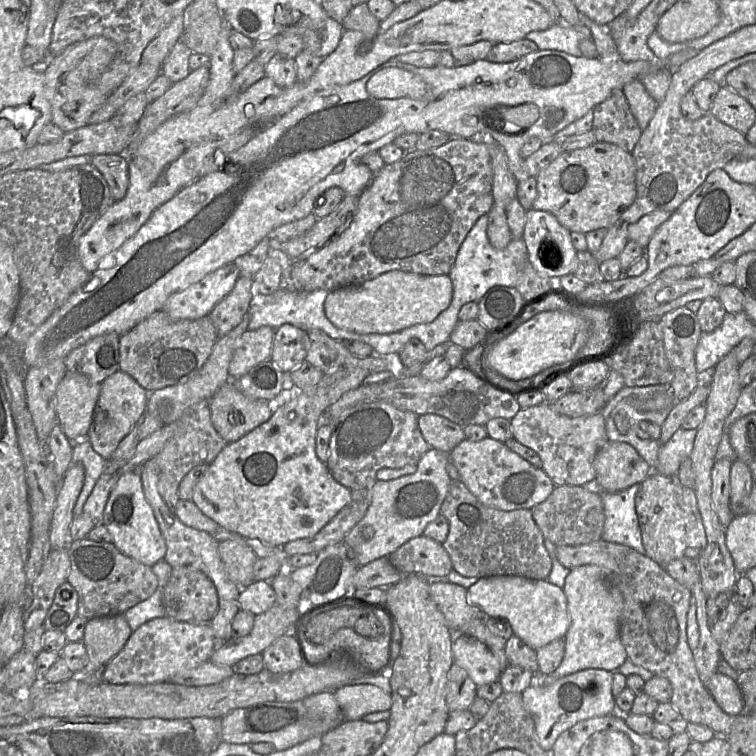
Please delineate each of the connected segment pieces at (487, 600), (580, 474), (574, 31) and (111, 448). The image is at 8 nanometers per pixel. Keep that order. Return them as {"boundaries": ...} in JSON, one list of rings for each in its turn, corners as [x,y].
{"boundaries":[[[[518,575],[482,577],[467,589],[469,601],[482,610],[484,617],[501,617],[509,621],[513,635],[519,637],[533,649],[539,649],[548,643],[562,639],[570,626],[567,598],[560,588],[547,580],[532,580]]],[[[544,402],[537,406],[521,409],[511,420],[513,438],[534,450],[542,461],[541,469],[550,477],[555,486],[583,486],[595,480],[593,461],[597,452],[608,442],[605,420],[602,413],[571,418],[557,413],[551,403]]],[[[555,23],[547,30],[528,33],[526,39],[536,43],[539,50],[563,51],[575,57],[581,57],[580,42],[592,37],[590,30],[585,26]]],[[[121,370],[100,383],[100,393],[88,437],[93,450],[106,461],[112,457],[119,443],[146,412],[147,397],[147,391],[134,378]]]]}

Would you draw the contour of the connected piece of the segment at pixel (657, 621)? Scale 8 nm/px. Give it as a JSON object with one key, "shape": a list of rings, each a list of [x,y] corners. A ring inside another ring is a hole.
{"shape":[[[603,539],[577,546],[556,546],[556,556],[559,562],[569,570],[582,565],[596,565],[605,570],[610,582],[623,596],[624,606],[619,625],[621,641],[628,658],[637,666],[652,672],[654,676],[661,676],[670,681],[673,689],[670,703],[679,712],[680,721],[705,725],[713,730],[716,736],[727,738],[736,716],[724,712],[702,683],[693,651],[688,644],[687,615],[693,600],[691,590],[673,579],[662,566],[647,555],[643,555],[626,545]]]}

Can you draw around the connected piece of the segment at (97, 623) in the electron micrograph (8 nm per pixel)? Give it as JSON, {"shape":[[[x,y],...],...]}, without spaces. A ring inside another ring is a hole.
{"shape":[[[123,614],[96,617],[87,620],[82,643],[85,646],[88,660],[85,669],[80,676],[84,674],[99,674],[103,667],[123,649],[131,634],[132,631]]]}

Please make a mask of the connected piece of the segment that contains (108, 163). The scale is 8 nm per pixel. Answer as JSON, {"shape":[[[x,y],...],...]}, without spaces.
{"shape":[[[98,154],[91,156],[90,161],[107,181],[113,199],[115,201],[123,199],[129,186],[127,156],[125,154]]]}

